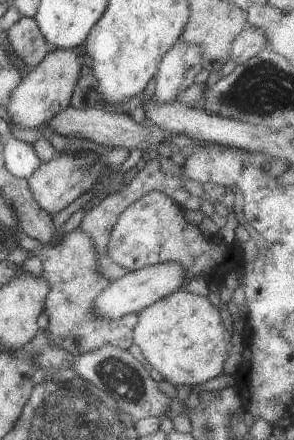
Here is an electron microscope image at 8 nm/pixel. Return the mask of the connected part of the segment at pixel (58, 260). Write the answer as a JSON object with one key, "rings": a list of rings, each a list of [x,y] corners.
{"rings":[[[77,227],[74,231],[69,231],[63,235],[64,240],[59,245],[45,247],[37,239],[33,239],[23,231],[19,233],[19,244],[23,249],[31,251],[32,255],[38,257],[43,263],[42,277],[49,283],[49,293],[45,301],[45,314],[49,316],[49,327],[47,327],[47,339],[61,347],[65,351],[69,351],[74,357],[81,357],[83,353],[93,351],[103,345],[115,345],[121,349],[129,349],[134,344],[133,331],[135,325],[139,321],[139,314],[133,312],[123,317],[107,319],[101,315],[93,313],[93,301],[95,297],[105,289],[110,287],[112,281],[105,279],[99,273],[97,267],[97,251],[95,251],[95,243],[89,237],[89,233],[85,233],[81,227]]]}

